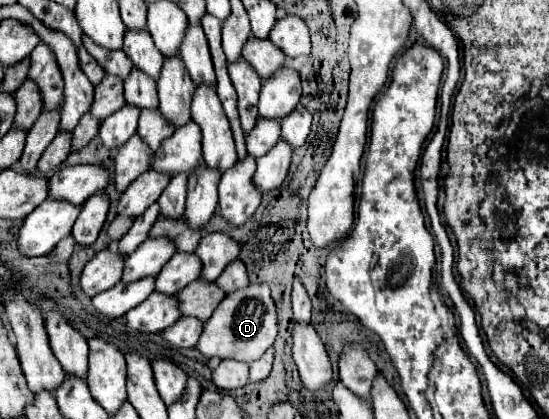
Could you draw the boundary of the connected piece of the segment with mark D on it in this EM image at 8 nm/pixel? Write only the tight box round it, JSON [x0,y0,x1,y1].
[196,284,278,364]

